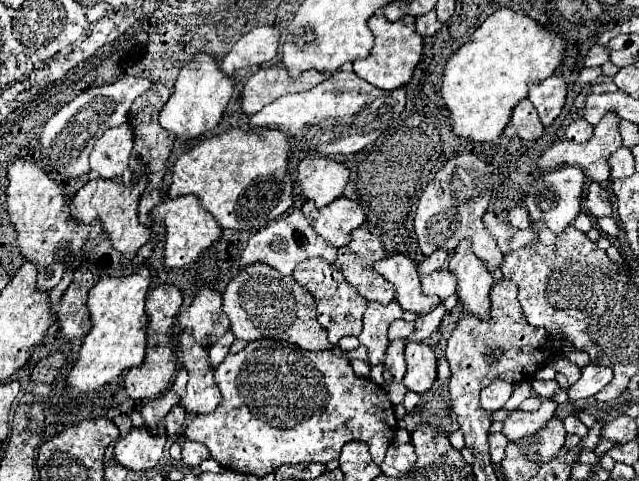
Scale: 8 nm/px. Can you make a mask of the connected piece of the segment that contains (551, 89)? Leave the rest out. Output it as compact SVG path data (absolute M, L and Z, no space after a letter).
M552 75L540 83L532 83L528 99L538 111L540 121L548 127L566 103L566 81L560 75Z

